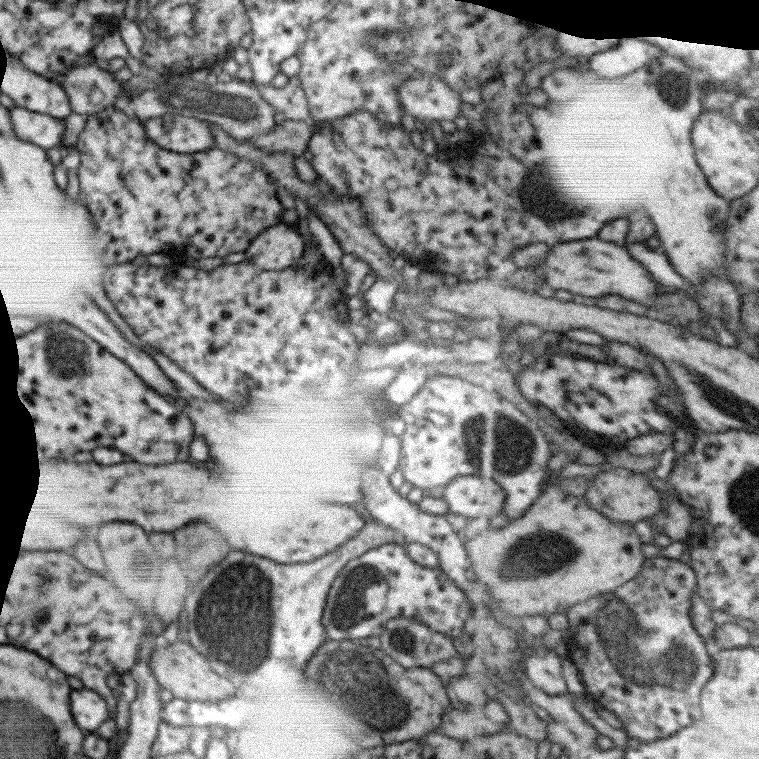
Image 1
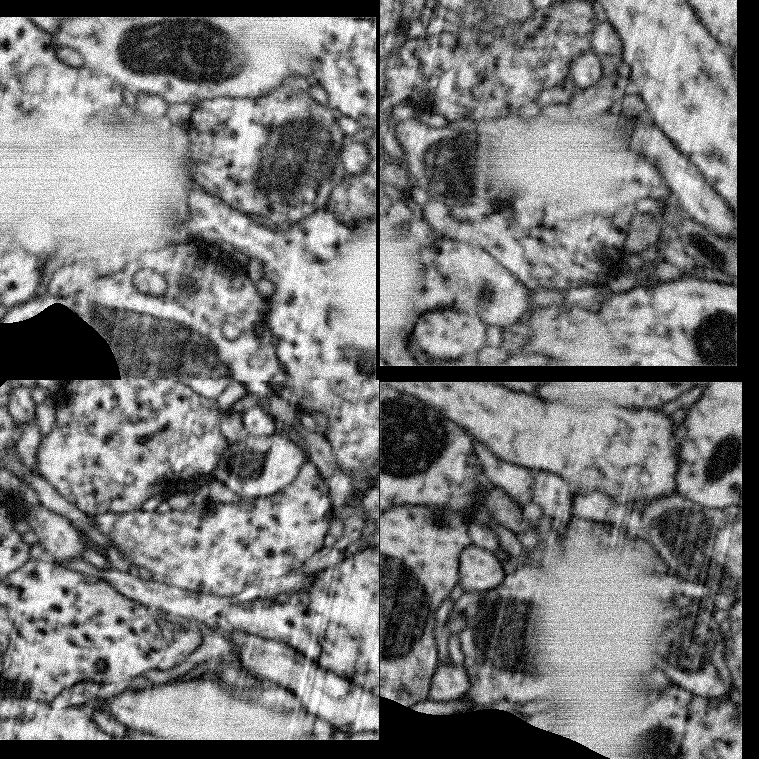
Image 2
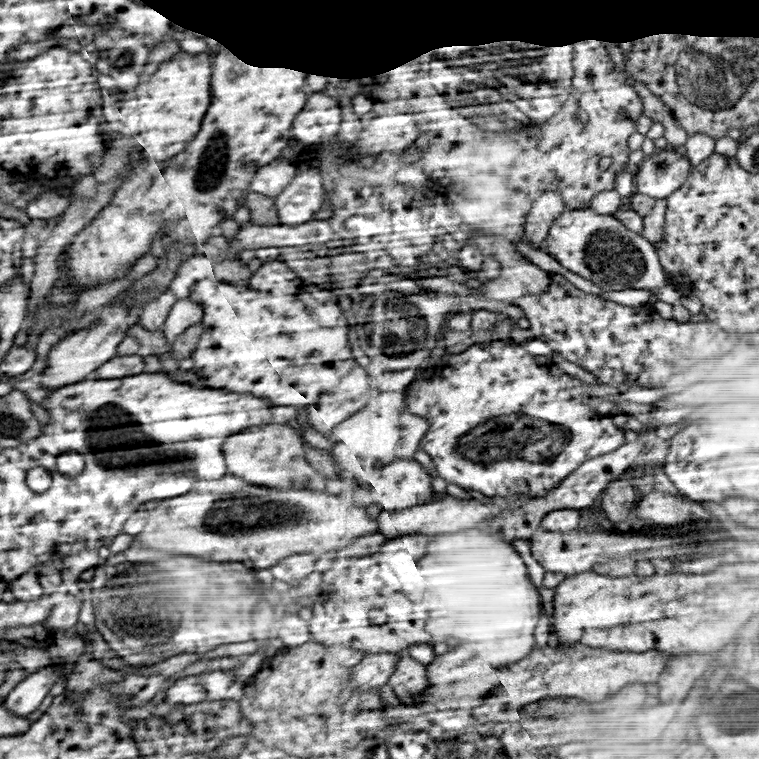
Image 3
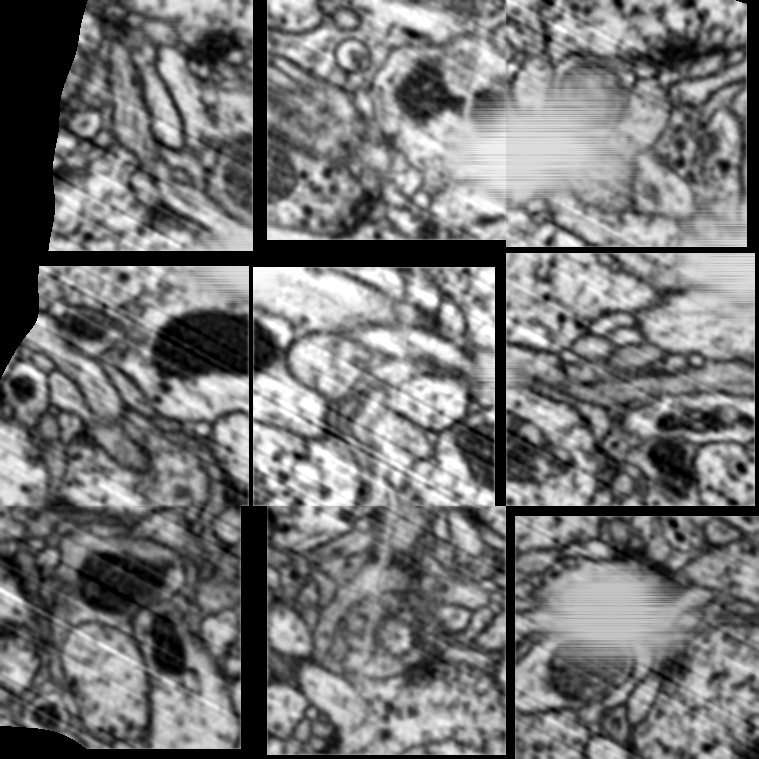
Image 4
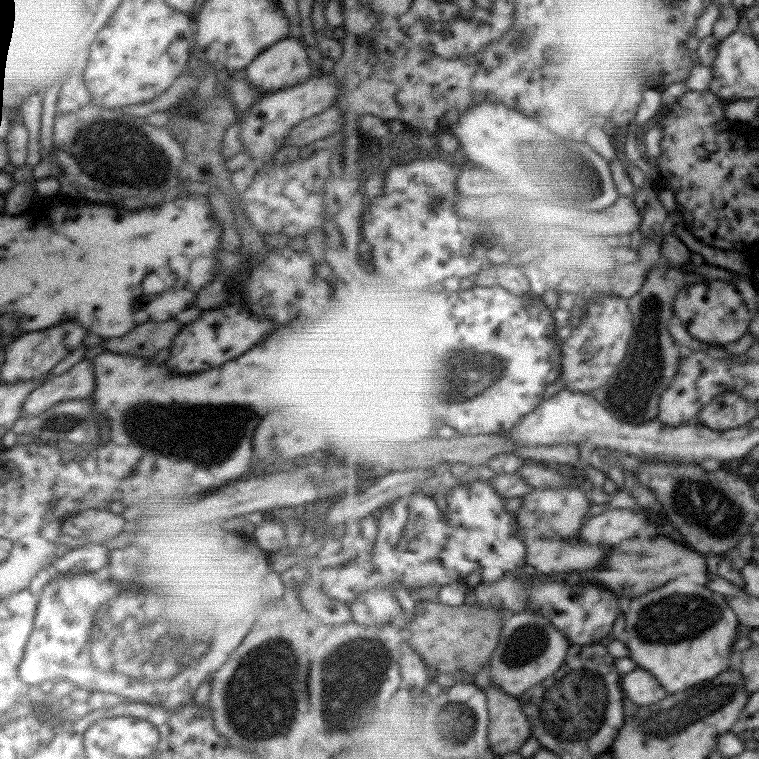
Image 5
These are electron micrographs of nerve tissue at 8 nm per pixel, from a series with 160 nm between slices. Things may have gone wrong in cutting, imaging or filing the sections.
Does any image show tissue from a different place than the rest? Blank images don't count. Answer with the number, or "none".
none

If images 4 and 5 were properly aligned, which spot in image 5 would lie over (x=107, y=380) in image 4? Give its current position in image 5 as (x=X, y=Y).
(x=61, y=376)

